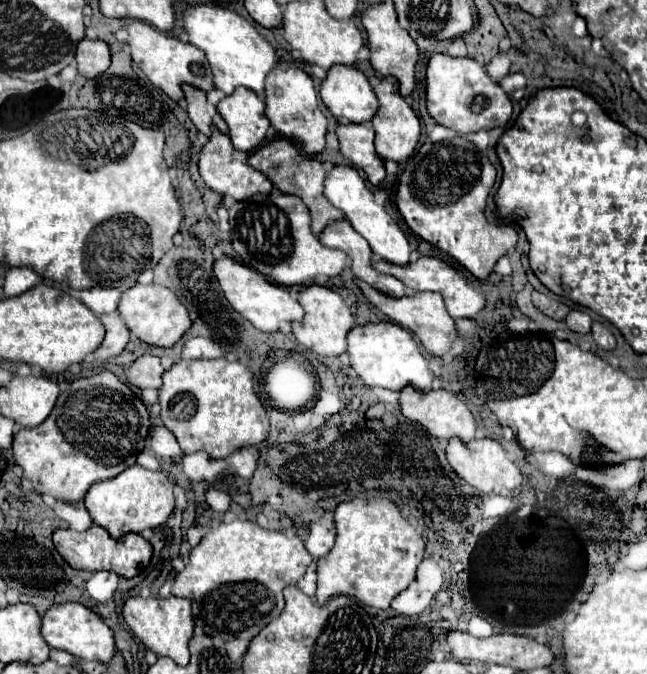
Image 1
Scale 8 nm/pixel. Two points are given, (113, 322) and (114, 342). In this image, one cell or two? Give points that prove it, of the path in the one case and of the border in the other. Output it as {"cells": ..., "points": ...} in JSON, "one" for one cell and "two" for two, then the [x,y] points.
{"cells":"one","points":[[115,332]]}

